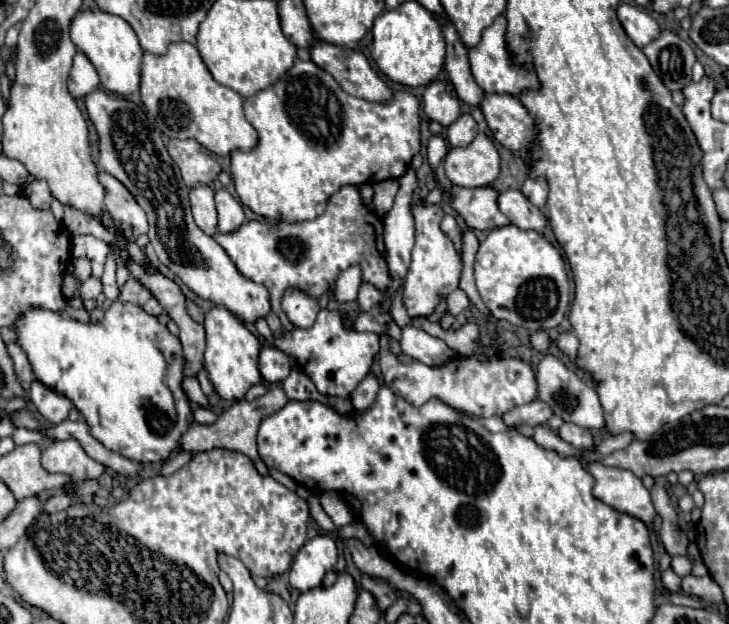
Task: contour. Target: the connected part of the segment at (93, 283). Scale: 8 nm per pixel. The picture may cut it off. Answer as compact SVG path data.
M88 277L86 281L82 281L80 285L80 297L82 299L98 299L98 295L102 293L102 283L96 277Z

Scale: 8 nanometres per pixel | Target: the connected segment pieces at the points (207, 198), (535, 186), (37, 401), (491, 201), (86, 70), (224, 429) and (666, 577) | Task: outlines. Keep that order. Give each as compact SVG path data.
M198 185L190 189L190 205L196 225L206 233L214 235L216 231L216 207L214 207L214 191L208 185Z
M526 177L524 181L524 187L522 187L522 193L538 207L538 209L546 209L546 195L548 195L548 185L542 177L536 177L536 179L530 179Z
M40 381L32 383L30 401L40 411L40 415L50 423L64 421L68 417L70 409L72 409L72 403L64 395L58 395L56 391L52 391L50 387L42 385Z
M456 185L452 187L452 207L462 215L470 229L478 231L510 225L510 221L498 211L496 197L498 193L490 187L480 189L464 189Z
M82 51L76 53L74 57L74 65L68 77L68 91L72 97L86 97L88 93L96 91L100 85L98 81L98 73L94 71L92 63L86 59L86 55L82 55Z
M272 385L268 387L268 393L264 397L258 397L254 401L236 401L232 407L228 407L218 421L214 421L212 425L200 425L200 423L192 423L192 427L182 435L178 449L188 451L188 453L200 453L200 451L210 451L212 447L220 447L220 449L232 449L232 451L242 451L244 455L248 455L252 461L258 461L258 447L256 447L256 433L258 433L258 425L266 415L272 415L274 411L282 409L288 403L288 397L284 393L284 389L280 385Z
M666 569L664 573L662 573L662 585L668 589L668 591L678 591L680 589L680 577L672 571L672 569Z

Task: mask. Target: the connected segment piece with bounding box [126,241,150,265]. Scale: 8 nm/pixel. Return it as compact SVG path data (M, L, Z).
M126 241L126 249L128 249L128 253L132 255L132 259L134 259L138 265L148 265L148 263L150 263L148 257L146 257L146 253L144 253L144 249L138 247L134 241Z

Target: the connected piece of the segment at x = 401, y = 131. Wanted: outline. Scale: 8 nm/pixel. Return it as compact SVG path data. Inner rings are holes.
M296 59L292 69L274 85L244 99L244 113L248 123L258 131L258 143L252 151L232 151L230 173L240 201L254 213L280 219L304 221L318 217L328 195L344 185L380 183L398 179L410 167L412 157L420 151L420 101L408 91L394 91L388 103L372 103L348 95L330 73L312 61Z

